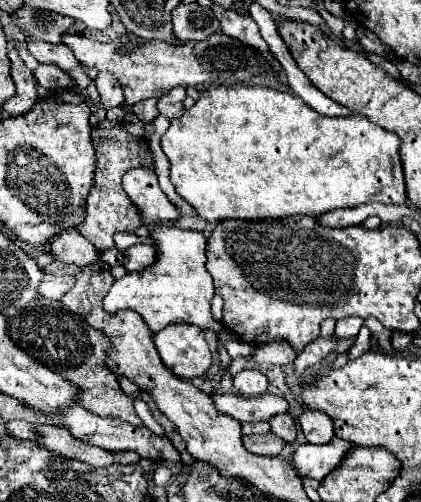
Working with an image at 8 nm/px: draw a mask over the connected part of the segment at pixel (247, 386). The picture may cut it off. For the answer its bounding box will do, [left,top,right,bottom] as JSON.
[234,369,268,397]

